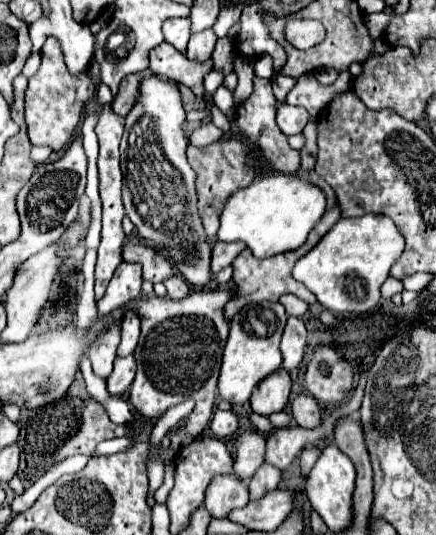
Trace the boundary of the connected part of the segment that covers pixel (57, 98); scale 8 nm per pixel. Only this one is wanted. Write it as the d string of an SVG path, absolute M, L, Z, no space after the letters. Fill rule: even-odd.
M47 39L41 49L41 67L29 79L29 87L25 91L25 121L31 143L49 145L53 147L53 151L65 149L75 133L75 127L81 121L85 103L95 97L96 89L96 84L91 81L87 72L78 76L69 73L57 39Z

